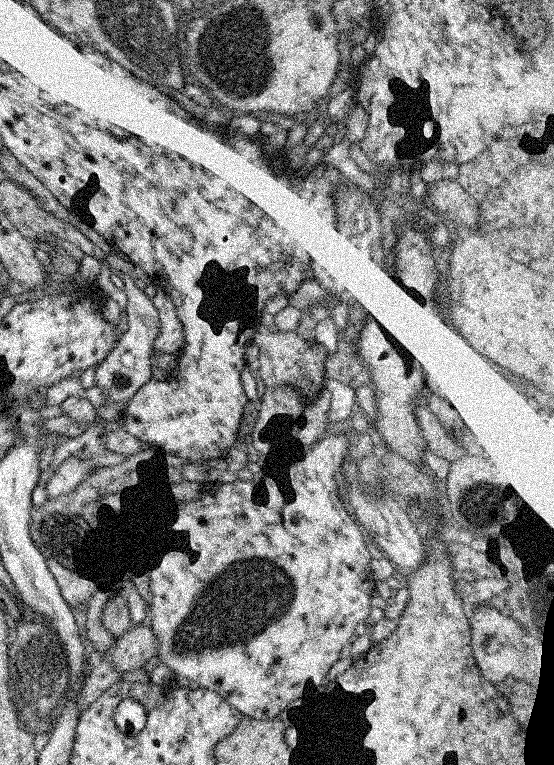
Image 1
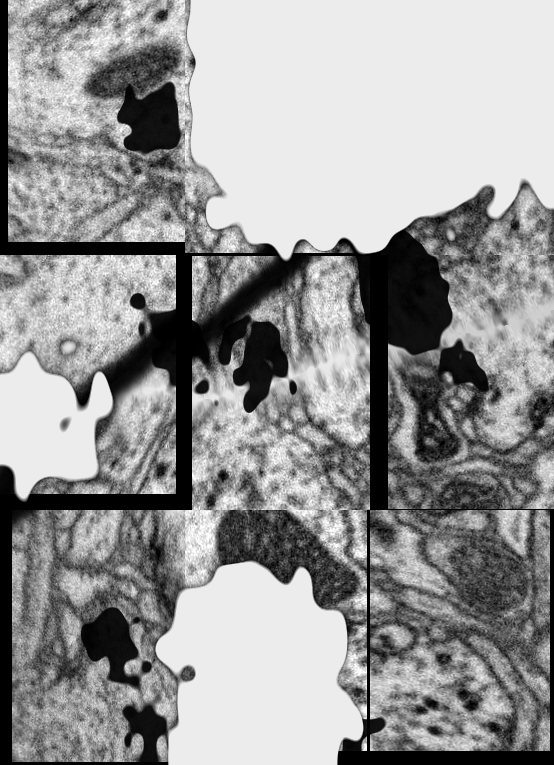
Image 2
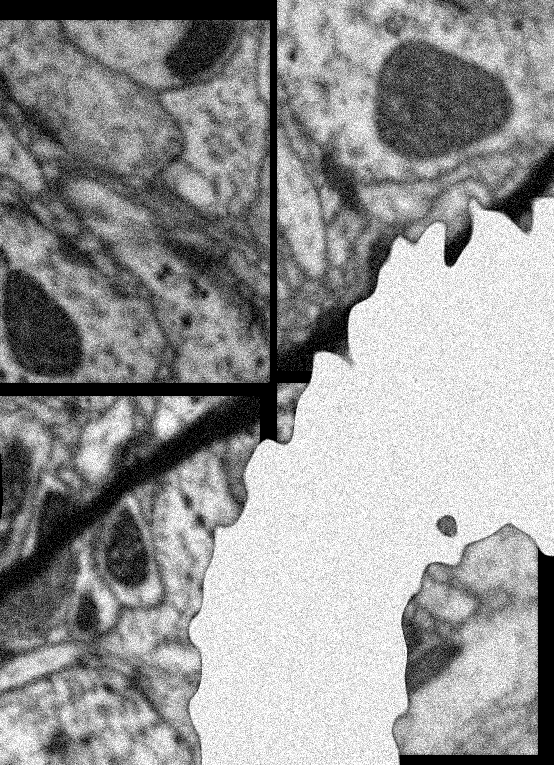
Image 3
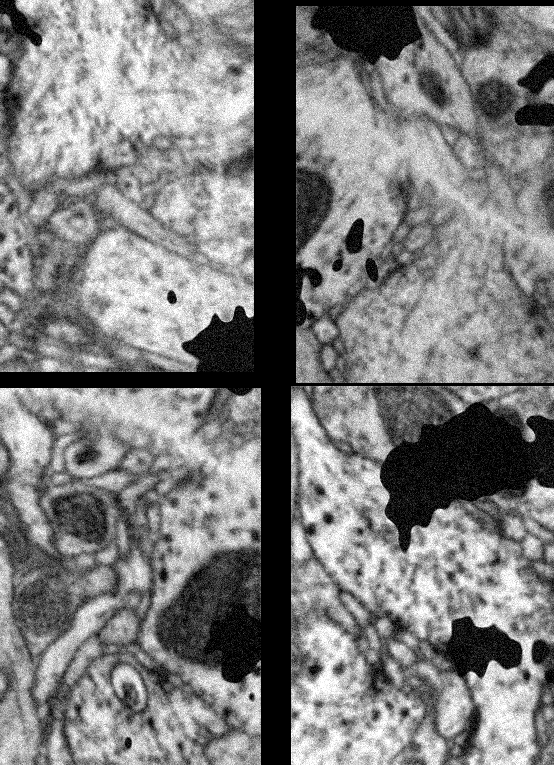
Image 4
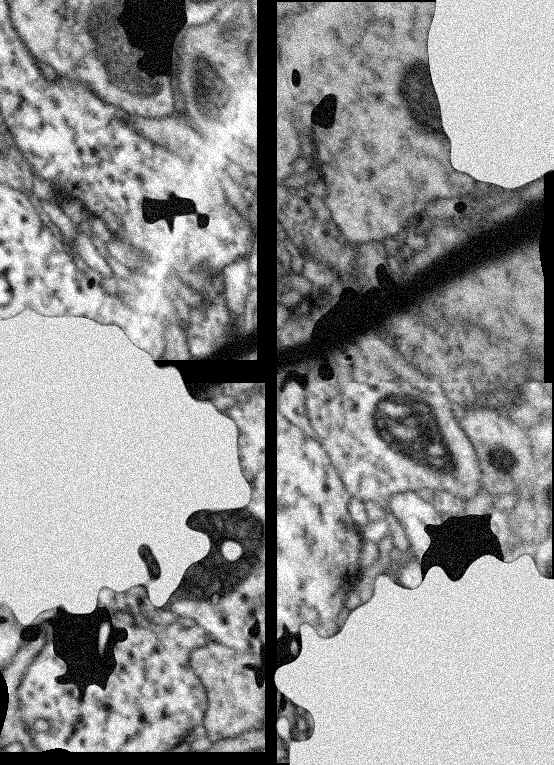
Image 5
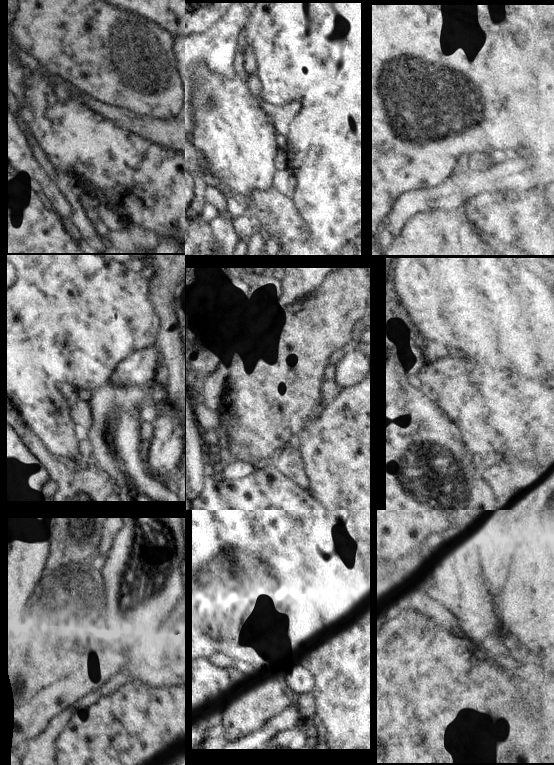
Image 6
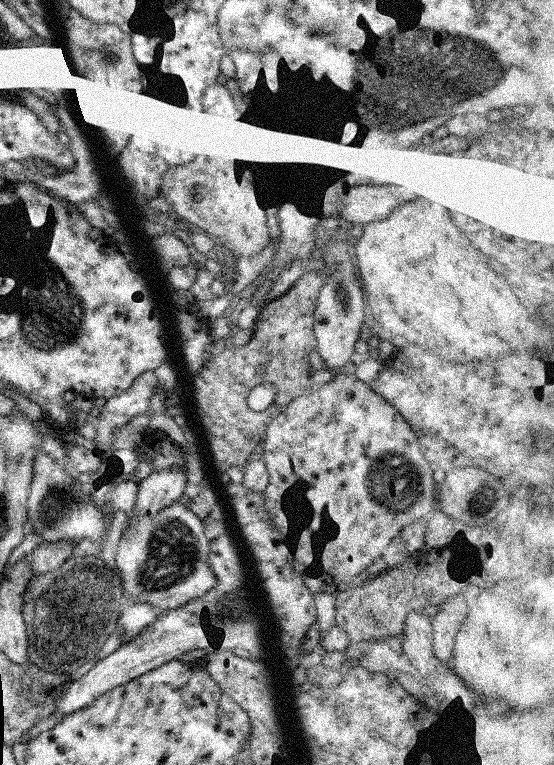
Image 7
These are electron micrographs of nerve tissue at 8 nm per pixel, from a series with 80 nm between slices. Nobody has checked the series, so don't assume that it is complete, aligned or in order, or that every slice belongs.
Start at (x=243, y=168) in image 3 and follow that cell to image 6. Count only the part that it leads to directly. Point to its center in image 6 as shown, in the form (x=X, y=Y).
(x=217, y=47)

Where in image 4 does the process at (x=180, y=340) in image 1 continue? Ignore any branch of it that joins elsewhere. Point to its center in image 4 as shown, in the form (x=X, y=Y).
(x=454, y=709)

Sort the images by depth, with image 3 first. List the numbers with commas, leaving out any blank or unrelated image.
3, 7, 6, 5, 2, 4, 1

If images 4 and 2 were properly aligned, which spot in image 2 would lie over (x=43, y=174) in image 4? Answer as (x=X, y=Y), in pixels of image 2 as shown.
(x=207, y=183)

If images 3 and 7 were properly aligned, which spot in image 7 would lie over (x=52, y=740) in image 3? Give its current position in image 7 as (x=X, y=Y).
(x=92, y=760)

